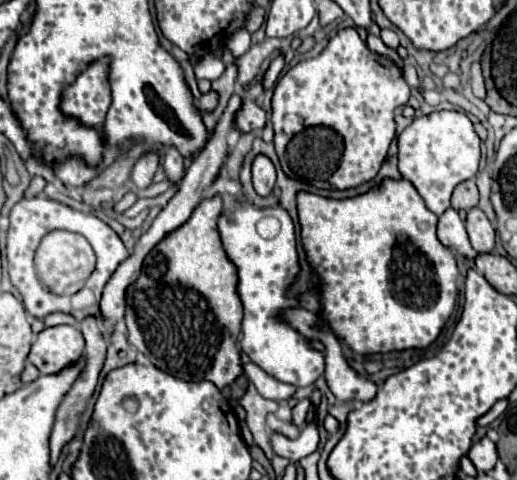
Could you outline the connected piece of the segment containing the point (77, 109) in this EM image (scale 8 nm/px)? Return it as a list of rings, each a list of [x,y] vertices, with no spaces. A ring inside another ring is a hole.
[[[103,57],[101,61],[89,65],[69,87],[63,91],[61,111],[79,119],[83,125],[101,127],[105,113],[111,105],[111,91],[107,85],[107,63],[109,59]]]

